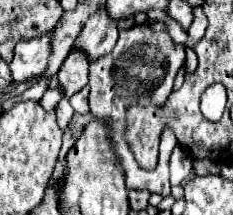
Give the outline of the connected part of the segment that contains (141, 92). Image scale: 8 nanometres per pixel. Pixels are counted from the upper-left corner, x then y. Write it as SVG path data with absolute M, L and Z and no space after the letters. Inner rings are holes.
M147 21L145 25L137 25L125 33L119 35L119 41L115 45L115 49L97 59L91 61L89 65L89 87L91 87L91 95L89 95L89 105L91 105L91 113L97 119L103 119L107 125L111 125L111 141L115 145L115 153L121 161L121 165L125 167L125 177L127 177L127 187L129 189L147 189L151 193L157 193L161 197L169 195L169 155L177 145L175 135L171 133L171 129L165 129L161 135L161 155L159 155L159 163L153 171L145 171L135 163L135 157L127 145L125 133L123 133L123 119L127 113L127 107L133 103L139 105L161 105L165 103L165 99L169 97L171 89L173 89L173 81L177 71L183 67L185 63L185 47L183 45L175 45L171 41L171 37L167 35L165 23L161 21ZM157 43L165 43L165 49L159 49Z

